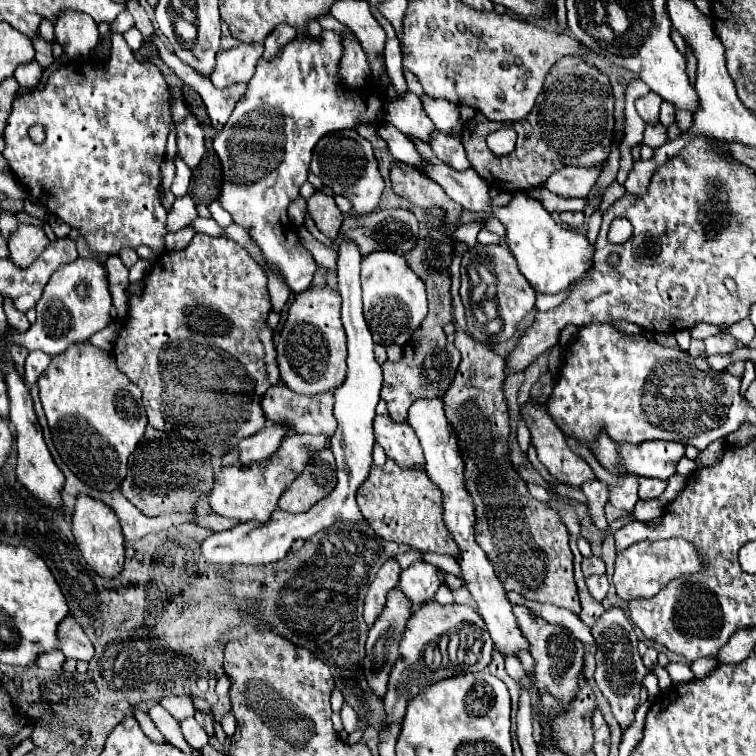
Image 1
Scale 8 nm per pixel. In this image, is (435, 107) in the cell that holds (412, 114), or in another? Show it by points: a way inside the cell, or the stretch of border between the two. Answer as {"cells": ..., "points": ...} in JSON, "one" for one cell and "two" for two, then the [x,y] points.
{"cells":"two","points":[[420,98],[422,102],[422,109],[424,109],[424,111],[427,113],[427,116],[433,121],[433,124],[438,128],[439,132]]}

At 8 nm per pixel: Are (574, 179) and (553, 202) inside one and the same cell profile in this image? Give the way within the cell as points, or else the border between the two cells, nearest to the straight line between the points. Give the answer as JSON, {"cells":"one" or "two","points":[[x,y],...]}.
{"cells":"two","points":[[543,186],[547,188],[547,190],[555,192],[555,194],[560,194],[561,196],[566,196],[567,198],[587,198]]}

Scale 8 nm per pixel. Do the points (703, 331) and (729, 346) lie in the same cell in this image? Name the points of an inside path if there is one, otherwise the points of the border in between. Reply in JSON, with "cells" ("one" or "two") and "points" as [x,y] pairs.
{"cells":"two","points":[[704,341],[705,339],[711,336],[723,335],[724,333],[726,333]]}

